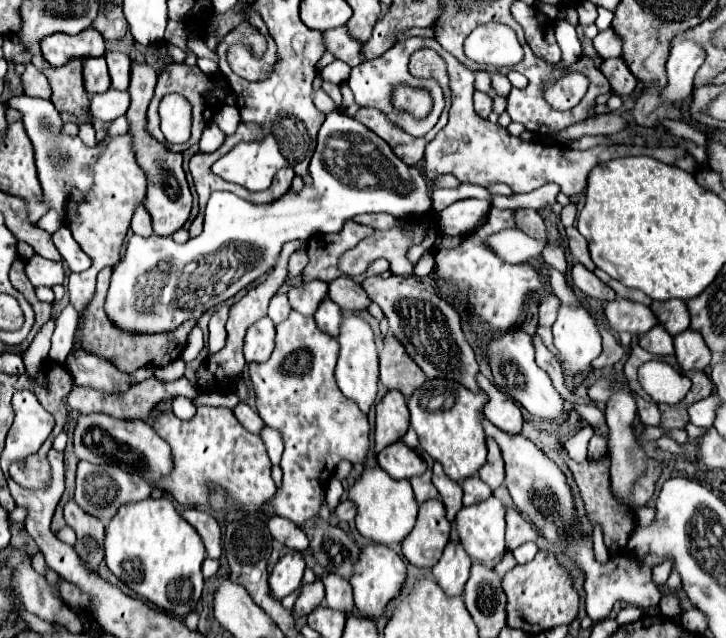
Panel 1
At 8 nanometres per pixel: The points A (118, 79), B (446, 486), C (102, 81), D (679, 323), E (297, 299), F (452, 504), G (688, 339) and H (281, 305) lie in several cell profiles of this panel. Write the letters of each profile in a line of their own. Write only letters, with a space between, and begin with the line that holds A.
A
B F
C
D
E
G
H

